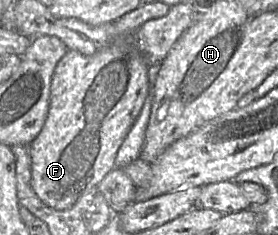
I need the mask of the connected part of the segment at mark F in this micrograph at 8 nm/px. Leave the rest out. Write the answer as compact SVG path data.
M134 38L133 44L109 45L99 49L97 52L89 56L83 55L74 50L67 50L66 54L60 59L56 65L51 80L49 109L46 120L39 134L29 145L29 153L31 157L31 186L35 194L44 204L55 210L67 210L71 208L81 196L87 194L92 189L97 189L97 185L106 174L116 167L115 159L117 152L139 115L148 93L149 65L150 64L147 63L138 49Z

